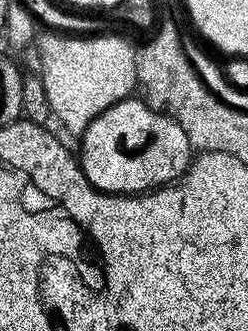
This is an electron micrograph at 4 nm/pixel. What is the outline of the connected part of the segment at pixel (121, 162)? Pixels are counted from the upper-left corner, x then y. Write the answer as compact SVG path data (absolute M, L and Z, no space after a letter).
M128 97L120 103L114 103L105 113L101 113L84 129L78 154L84 177L96 191L110 195L138 195L174 184L187 172L193 160L193 148L185 129L177 125L162 111L155 111L139 97Z

